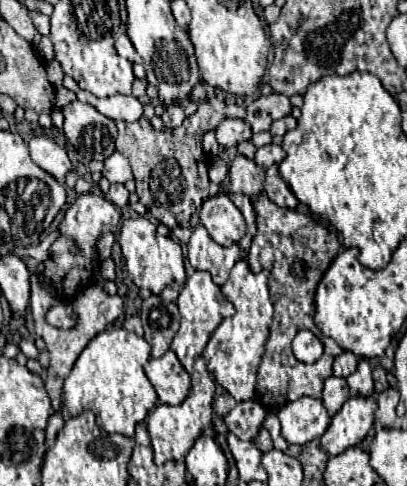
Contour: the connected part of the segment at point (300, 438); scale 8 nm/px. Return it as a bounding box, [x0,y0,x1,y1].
[277,396,331,444]

